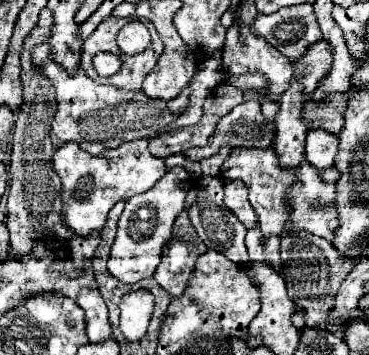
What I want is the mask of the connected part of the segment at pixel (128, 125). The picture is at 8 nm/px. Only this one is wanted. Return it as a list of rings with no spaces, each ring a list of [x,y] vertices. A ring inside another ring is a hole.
[[[49,43],[35,45],[31,49],[31,63],[33,67],[41,69],[45,77],[55,87],[57,99],[57,113],[53,119],[53,133],[61,141],[75,141],[79,147],[91,155],[99,155],[105,149],[115,149],[123,141],[135,139],[153,139],[155,133],[165,127],[167,123],[175,121],[179,115],[171,115],[163,101],[147,99],[147,95],[119,91],[115,85],[97,85],[87,79],[85,71],[79,67],[75,75],[69,75],[59,63],[53,59],[53,51]]]

